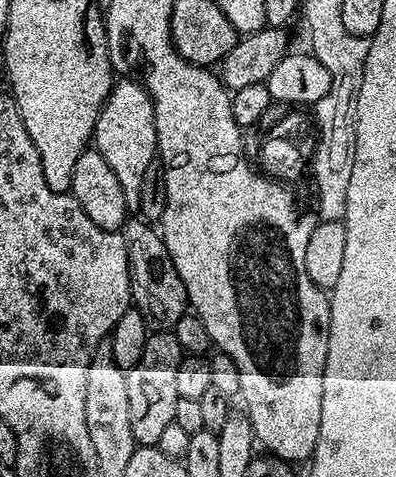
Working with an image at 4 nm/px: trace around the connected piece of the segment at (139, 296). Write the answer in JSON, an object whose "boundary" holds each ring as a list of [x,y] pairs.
{"boundary":[[[130,219],[122,226],[122,238],[126,240],[128,267],[130,268],[130,299],[133,308],[140,311],[147,326],[154,331],[173,330],[180,318],[187,316],[186,288],[168,255],[161,232],[151,222]]]}

